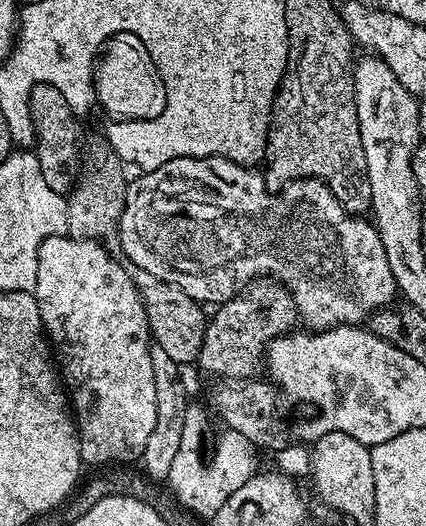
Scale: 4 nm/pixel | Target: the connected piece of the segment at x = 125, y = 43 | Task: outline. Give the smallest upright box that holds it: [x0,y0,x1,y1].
[94,33,160,121]

